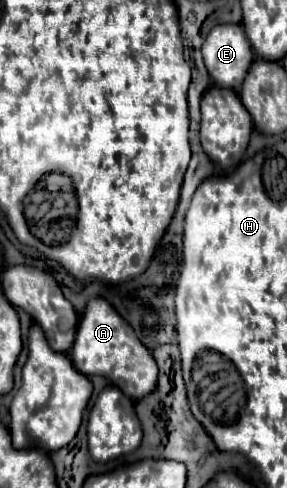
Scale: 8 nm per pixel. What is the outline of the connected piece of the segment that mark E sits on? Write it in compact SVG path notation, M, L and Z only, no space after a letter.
M239 24L215 26L203 42L203 60L215 86L241 92L241 80L253 62L253 50Z

